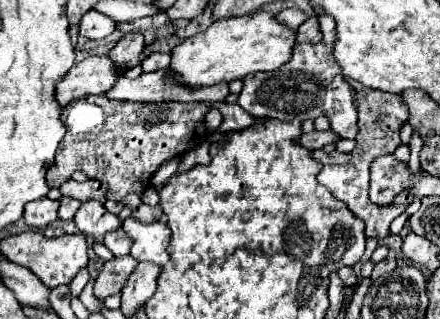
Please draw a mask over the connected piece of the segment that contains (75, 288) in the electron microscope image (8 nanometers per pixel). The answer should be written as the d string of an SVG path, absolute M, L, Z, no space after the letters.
M83 268L83 270L81 270L81 272L71 280L71 284L69 284L71 294L73 294L73 296L79 296L87 282L89 282L89 272L87 272L87 268Z

